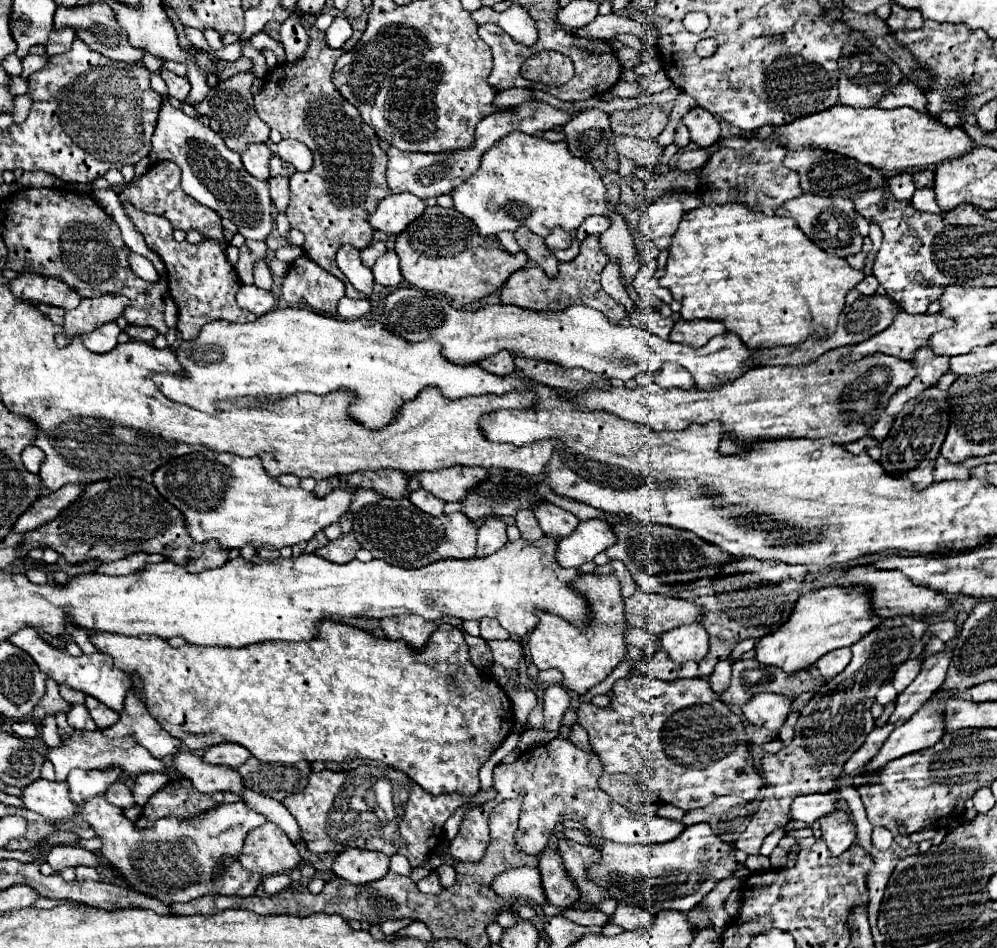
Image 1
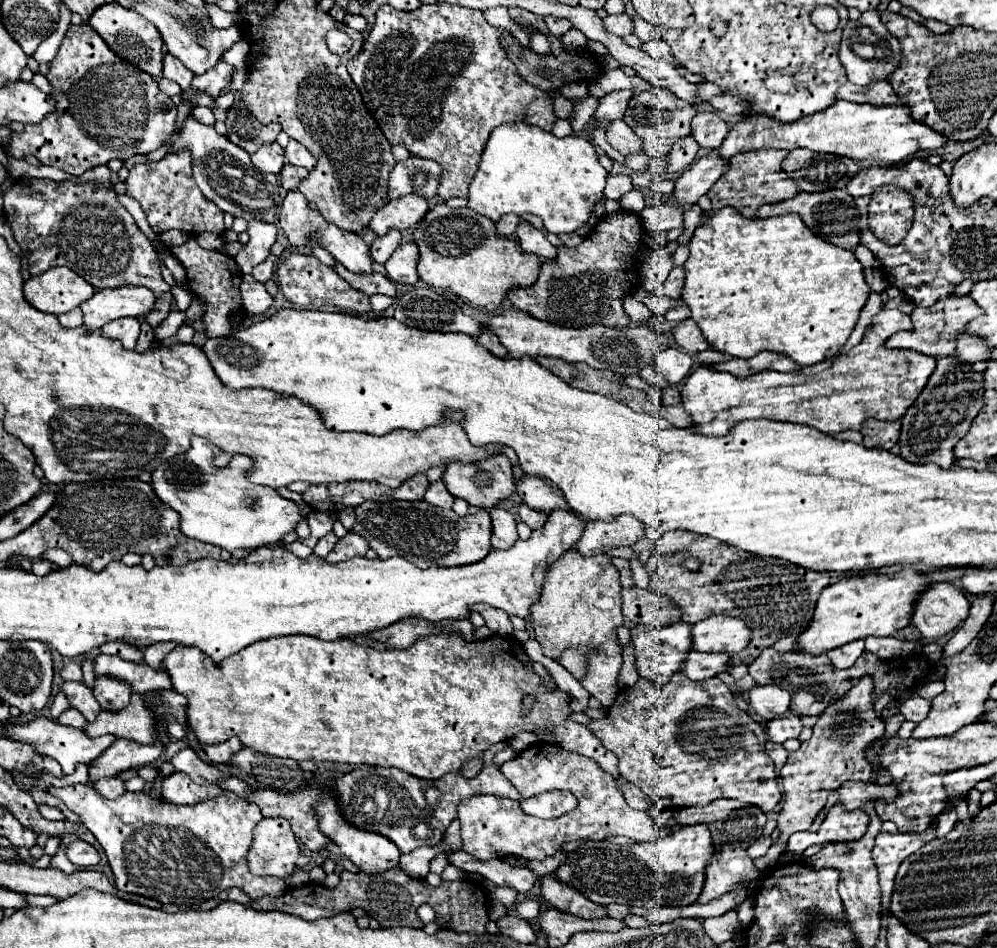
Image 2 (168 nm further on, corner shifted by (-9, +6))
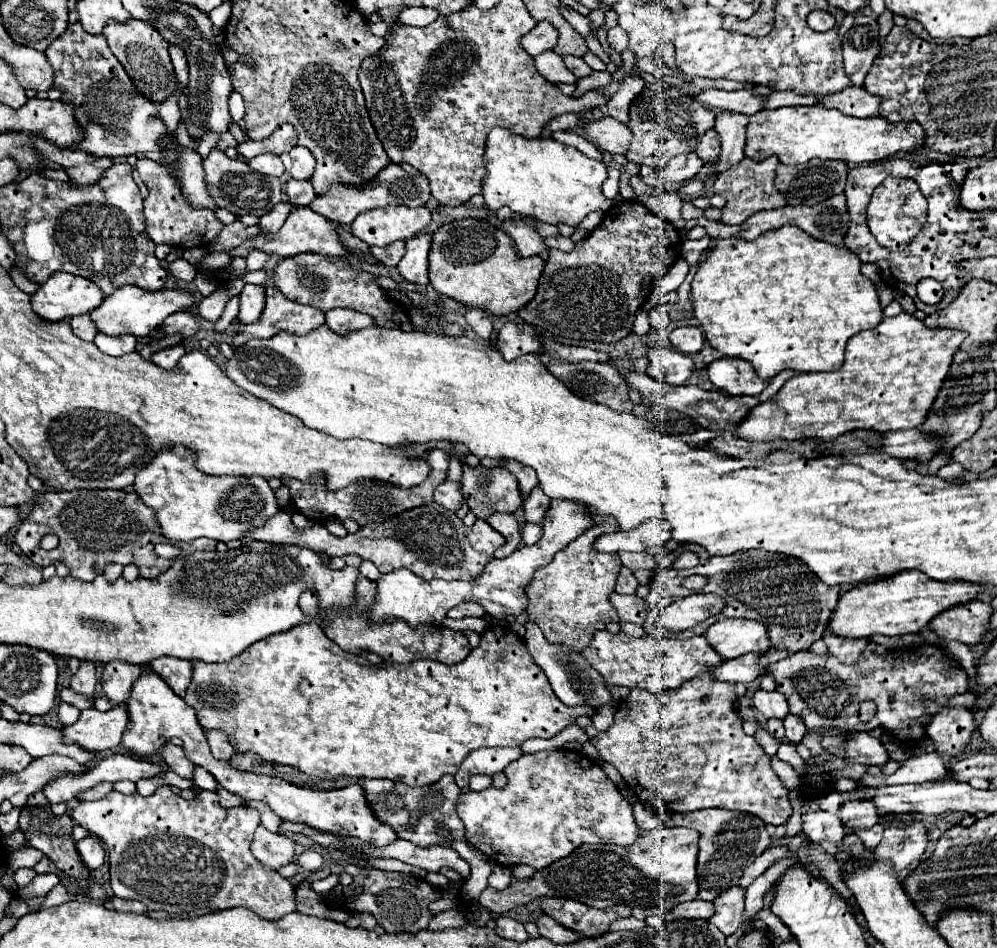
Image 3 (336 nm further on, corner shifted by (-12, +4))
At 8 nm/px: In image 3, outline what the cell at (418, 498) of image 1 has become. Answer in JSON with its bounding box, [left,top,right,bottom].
[434,480,464,510]

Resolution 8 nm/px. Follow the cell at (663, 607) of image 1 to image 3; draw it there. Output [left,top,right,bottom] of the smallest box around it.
[610,592,646,626]

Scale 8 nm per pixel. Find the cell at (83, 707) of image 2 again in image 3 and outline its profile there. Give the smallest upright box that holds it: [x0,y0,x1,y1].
[72,660,96,696]

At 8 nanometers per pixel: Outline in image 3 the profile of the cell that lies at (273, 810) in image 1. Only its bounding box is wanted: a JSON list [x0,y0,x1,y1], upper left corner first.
[192,766,216,790]

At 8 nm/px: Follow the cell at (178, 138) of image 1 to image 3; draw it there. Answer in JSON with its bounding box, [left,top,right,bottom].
[204,150,282,216]

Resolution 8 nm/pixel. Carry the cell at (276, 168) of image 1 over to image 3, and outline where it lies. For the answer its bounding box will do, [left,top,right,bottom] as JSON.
[286,180,316,206]

